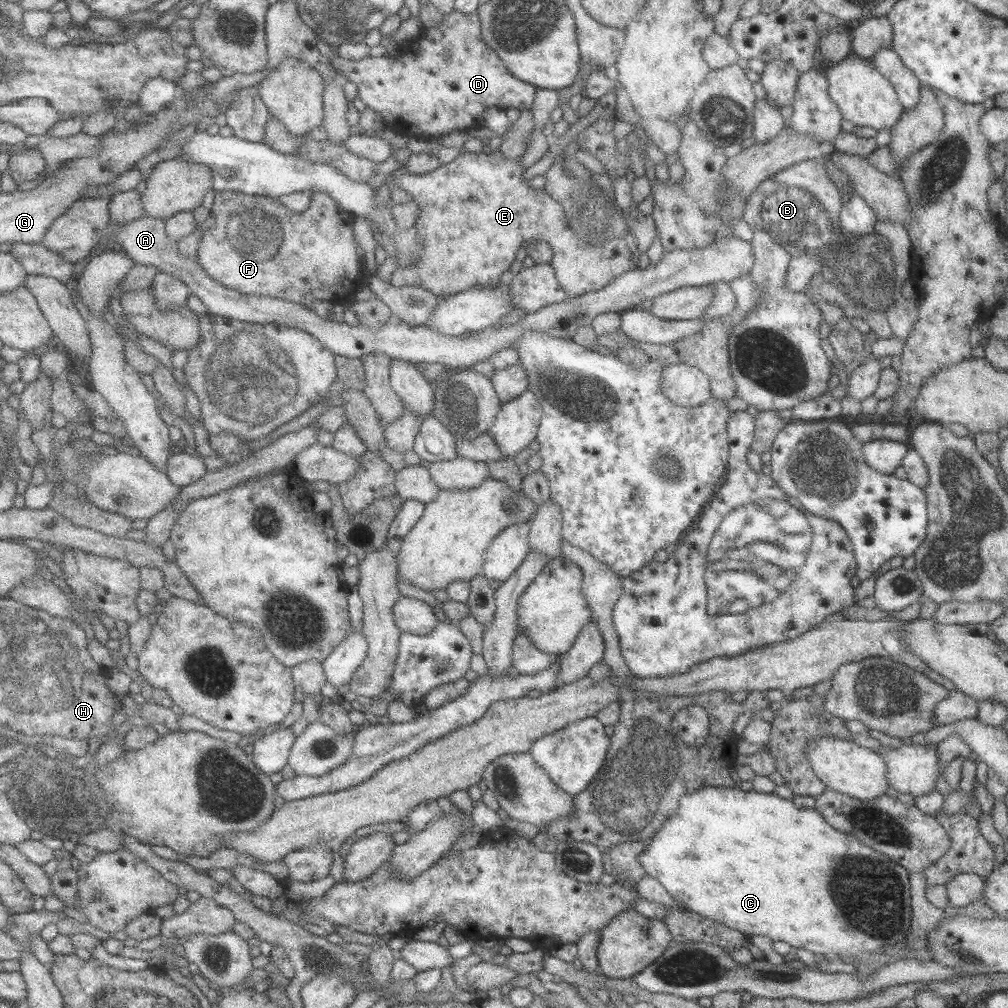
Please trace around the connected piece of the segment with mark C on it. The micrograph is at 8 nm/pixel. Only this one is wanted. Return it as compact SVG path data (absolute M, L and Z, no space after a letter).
M706 786L693 792L682 794L675 814L667 818L659 830L647 841L643 852L637 855L637 863L643 867L645 875L655 878L665 888L669 896L677 903L683 904L687 910L734 928L746 935L763 935L772 941L780 940L790 944L793 949L803 948L812 954L822 955L855 955L860 952L871 952L885 946L900 946L905 940L911 918L909 907L908 872L888 856L861 844L853 835L839 832L829 826L823 817L813 808L799 808L793 801L783 799L774 792L765 794L753 789L743 791L739 786L722 787Z

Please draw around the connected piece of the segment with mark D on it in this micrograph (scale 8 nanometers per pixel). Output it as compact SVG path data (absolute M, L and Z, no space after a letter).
M453 11L443 15L443 20L434 27L422 27L417 44L411 52L401 52L401 56L375 57L370 54L361 60L345 60L338 56L334 63L341 74L356 84L360 100L379 113L386 125L405 128L416 136L441 137L459 130L470 130L484 122L485 113L491 106L501 109L533 109L538 88L519 77L513 76L505 61L485 42L482 36L482 20L475 14Z

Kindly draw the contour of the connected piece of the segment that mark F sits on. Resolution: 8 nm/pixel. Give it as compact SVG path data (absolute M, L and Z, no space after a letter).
M216 191L213 207L215 223L203 229L199 246L199 263L227 288L243 294L267 295L289 300L313 310L315 302L327 300L342 305L354 301L354 294L362 288L365 278L357 240L353 235L355 216L347 212L331 195L315 192L309 208L295 212L279 202L278 197L247 195L236 191Z

